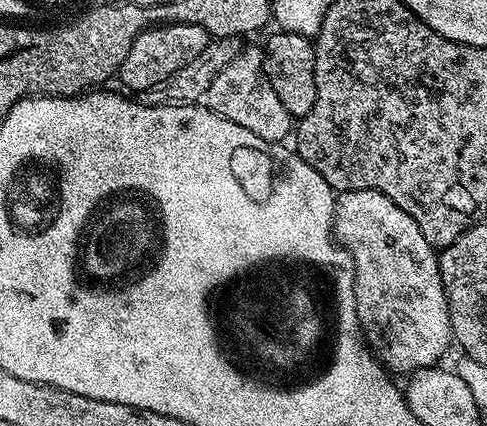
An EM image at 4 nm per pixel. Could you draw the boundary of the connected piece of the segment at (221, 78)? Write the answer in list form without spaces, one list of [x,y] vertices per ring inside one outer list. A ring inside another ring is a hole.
[[[242,47],[239,55],[231,59],[215,75],[211,87],[206,91],[203,101],[213,113],[218,113],[223,119],[231,119],[231,123],[239,123],[239,127],[247,127],[251,135],[259,135],[264,141],[284,142],[285,136],[292,134],[295,129],[295,118],[279,103],[279,95],[275,95],[275,87],[265,78],[263,67],[264,52],[260,48],[249,49]]]

